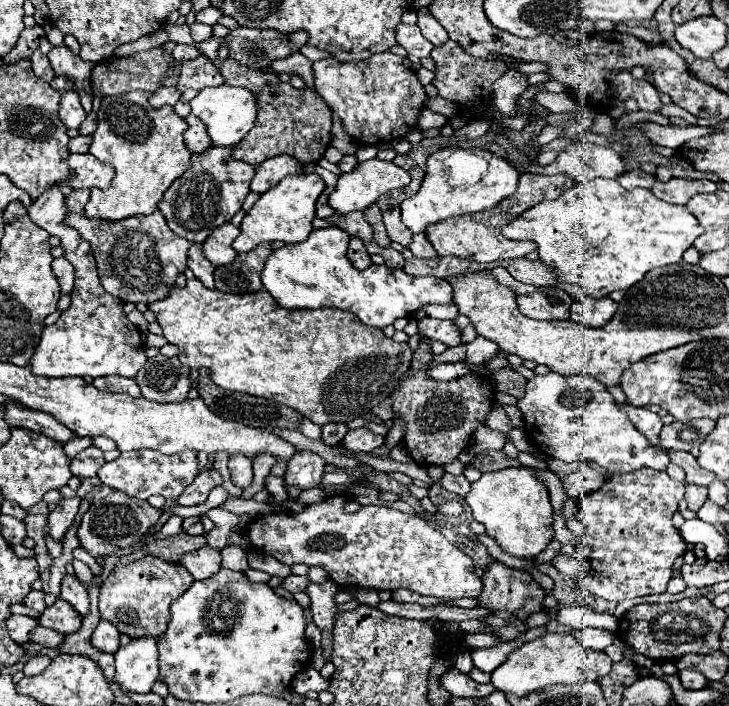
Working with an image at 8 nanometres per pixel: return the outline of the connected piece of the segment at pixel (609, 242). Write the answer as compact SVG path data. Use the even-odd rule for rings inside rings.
M596 178L586 184L574 184L570 190L562 192L560 198L536 204L502 230L502 236L508 240L512 238L536 242L540 260L558 274L560 284L556 288L576 298L584 294L602 298L614 290L628 290L632 284L642 280L648 270L680 262L686 248L690 248L700 234L702 226L686 206L676 206L658 200L646 188L624 190L616 180L610 182L608 178Z

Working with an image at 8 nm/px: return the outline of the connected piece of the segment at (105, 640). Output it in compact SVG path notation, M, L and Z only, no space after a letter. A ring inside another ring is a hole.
M100 620L100 624L96 626L96 630L92 632L90 640L92 640L92 644L98 650L114 654L118 650L118 646L120 646L120 632L118 632L118 628L112 622Z

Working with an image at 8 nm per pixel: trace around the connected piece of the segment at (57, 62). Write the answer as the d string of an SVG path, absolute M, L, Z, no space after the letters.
M66 46L52 48L48 58L50 58L50 64L52 64L56 76L70 78L70 82L74 82L74 90L78 92L84 110L90 112L92 100L94 100L94 94L90 90L90 70L96 66L96 62L82 60L80 56L72 54Z

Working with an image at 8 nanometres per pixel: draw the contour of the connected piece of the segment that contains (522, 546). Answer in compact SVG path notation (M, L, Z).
M520 466L520 468L504 468L494 474L482 474L480 480L476 480L470 488L470 492L464 498L468 506L472 508L472 514L478 522L486 526L486 534L496 540L496 544L512 554L512 556L538 556L546 546L554 540L554 530L552 530L552 504L548 498L546 486L534 476L532 468Z

